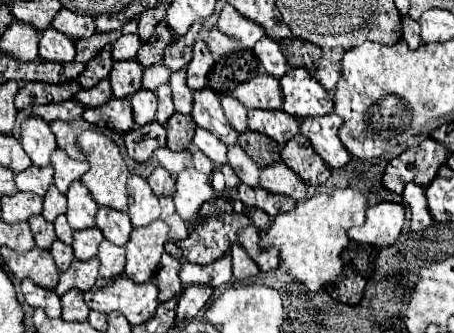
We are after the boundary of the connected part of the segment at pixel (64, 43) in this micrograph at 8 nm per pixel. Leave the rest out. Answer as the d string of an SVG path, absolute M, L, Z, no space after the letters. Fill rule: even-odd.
M44 30L44 34L40 36L40 50L38 56L40 60L46 62L72 62L74 60L74 42L72 38L64 38L64 34L60 34L58 30Z

